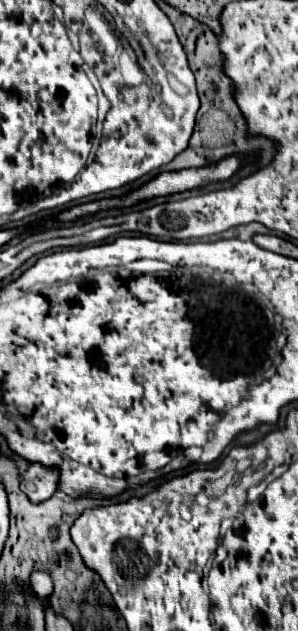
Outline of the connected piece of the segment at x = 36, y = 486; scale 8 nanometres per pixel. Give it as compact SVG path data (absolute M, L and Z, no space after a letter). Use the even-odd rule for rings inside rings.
M34 462L22 476L22 492L28 494L32 502L44 502L58 490L58 476L56 468L46 468Z

